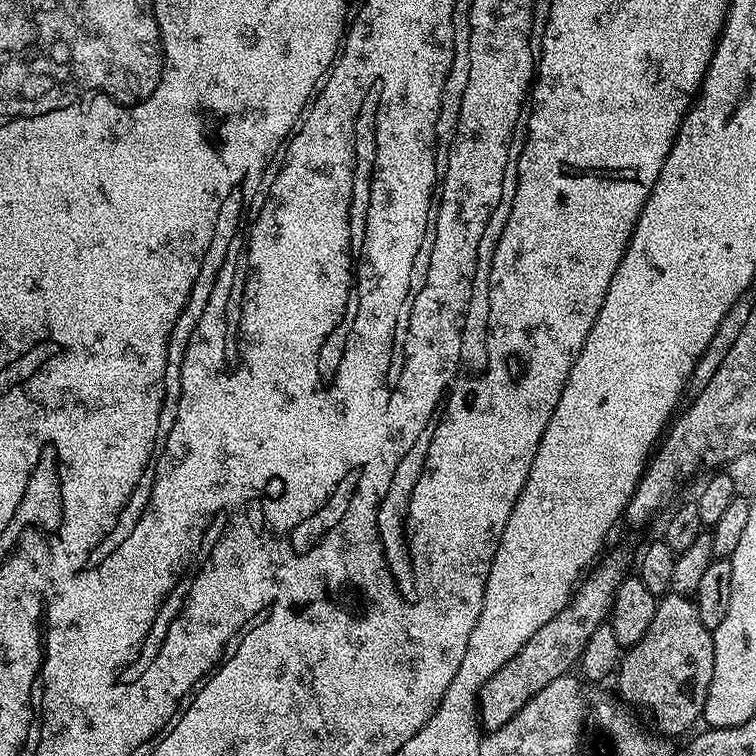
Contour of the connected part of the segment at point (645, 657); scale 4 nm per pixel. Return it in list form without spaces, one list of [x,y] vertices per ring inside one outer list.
[[[669,591],[657,599],[654,618],[646,634],[642,634],[639,642],[620,657],[614,683],[625,700],[623,703],[637,704],[653,712],[660,723],[659,731],[665,737],[691,733],[692,723],[703,717],[710,682],[714,678],[712,633],[713,629],[702,626],[702,618],[692,596],[679,596]]]

